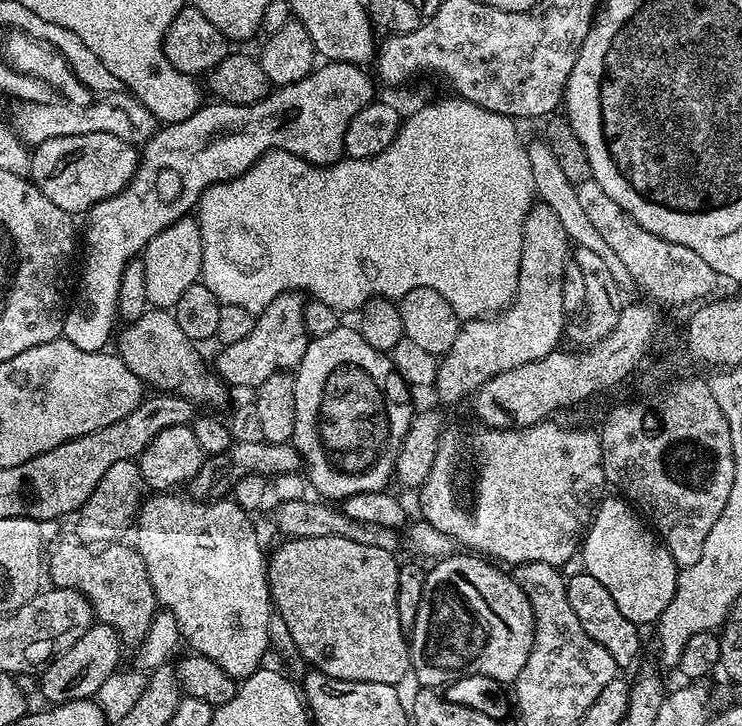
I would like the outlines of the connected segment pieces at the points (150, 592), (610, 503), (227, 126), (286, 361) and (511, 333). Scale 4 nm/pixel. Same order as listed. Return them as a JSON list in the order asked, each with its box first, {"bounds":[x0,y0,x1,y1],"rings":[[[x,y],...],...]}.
[{"bounds":[47,536,158,645],"rings":[[[72,536],[62,537],[53,548],[51,545],[47,549],[47,579],[49,576],[52,579],[49,581],[57,588],[69,588],[86,597],[92,607],[93,617],[116,631],[121,645],[139,645],[158,611],[154,586],[150,586],[142,558],[131,543],[113,542],[93,546]]]},{"bounds":[582,499,678,626],"rings":[[[601,499],[582,541],[583,571],[598,578],[598,582],[602,582],[602,586],[606,586],[606,590],[610,590],[614,602],[618,602],[618,610],[622,610],[622,614],[626,614],[626,618],[630,618],[630,622],[634,622],[637,626],[645,626],[644,624],[648,623],[651,625],[659,620],[661,613],[670,604],[670,598],[674,598],[678,575],[676,563],[672,555],[668,553],[668,547],[665,546],[663,540],[645,521],[644,525],[639,520],[641,517],[638,515],[637,509],[627,499],[608,499]]]},{"bounds":[63,62,377,352],"rings":[[[324,62],[312,69],[312,73],[306,78],[302,78],[293,84],[286,84],[277,87],[268,93],[268,97],[260,100],[257,104],[226,104],[223,102],[205,103],[194,114],[190,114],[190,118],[186,118],[177,124],[166,124],[157,127],[155,134],[143,144],[142,151],[138,156],[136,172],[132,175],[132,181],[126,185],[118,194],[106,197],[102,202],[98,202],[92,208],[88,209],[84,228],[82,224],[82,252],[84,248],[84,289],[80,292],[80,301],[77,302],[76,308],[69,307],[64,318],[63,339],[69,340],[74,346],[78,346],[78,350],[90,350],[91,352],[103,352],[109,347],[108,339],[113,339],[114,329],[118,324],[117,308],[119,287],[122,283],[123,271],[126,270],[127,264],[131,260],[137,259],[143,253],[144,247],[156,237],[159,232],[166,230],[166,226],[170,226],[175,220],[183,220],[199,205],[200,195],[202,195],[211,184],[220,184],[224,180],[232,180],[236,176],[242,175],[247,168],[251,168],[257,160],[261,160],[267,152],[289,152],[291,156],[301,156],[308,164],[334,164],[337,160],[344,156],[344,139],[346,138],[346,126],[350,126],[350,122],[354,118],[354,114],[358,114],[358,110],[362,110],[366,105],[373,103],[377,85],[374,83],[373,77],[368,76],[363,67],[359,64],[338,64],[335,62]]]},{"bounds":[214,291,310,390],"rings":[[[299,291],[278,294],[278,298],[256,316],[254,330],[250,330],[242,342],[225,344],[219,349],[221,352],[214,363],[216,375],[233,389],[255,390],[274,373],[295,370],[306,354],[310,339],[304,321],[305,303],[305,297]]]},{"bounds":[434,202,570,404],"rings":[[[542,202],[533,203],[528,211],[528,217],[524,219],[524,245],[516,297],[503,312],[467,321],[464,329],[453,335],[452,343],[439,361],[434,392],[446,403],[456,404],[467,396],[469,399],[490,378],[561,347],[566,311],[562,290],[564,273],[570,267],[570,248],[568,252],[568,232],[560,218],[560,212],[550,210],[550,206]]]}]

